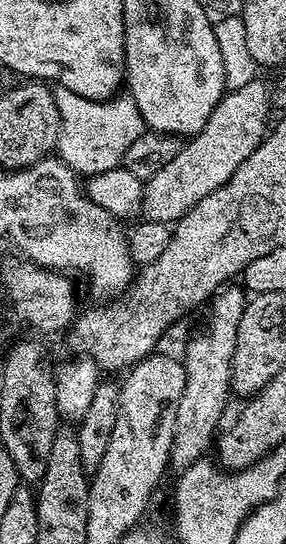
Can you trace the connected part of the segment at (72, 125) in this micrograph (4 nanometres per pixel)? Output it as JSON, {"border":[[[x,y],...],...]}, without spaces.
{"border":[[[61,86],[54,88],[57,113],[61,117],[59,127],[58,158],[62,159],[72,171],[92,176],[100,171],[108,171],[120,166],[123,155],[141,137],[145,124],[137,105],[130,94],[119,93],[104,101],[77,97],[69,89]]]}

